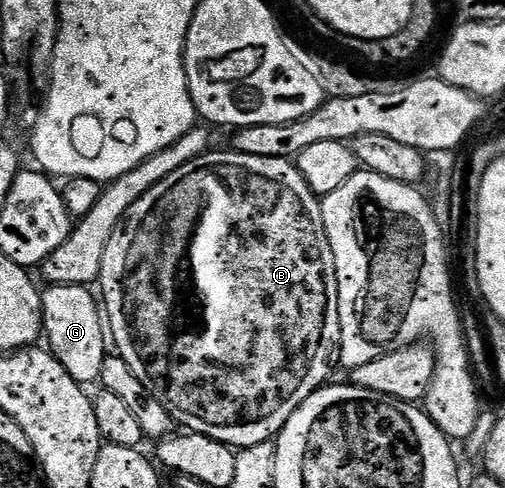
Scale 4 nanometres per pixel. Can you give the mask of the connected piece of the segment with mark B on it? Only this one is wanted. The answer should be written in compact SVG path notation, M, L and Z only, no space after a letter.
M209 151L186 163L186 167L178 167L174 175L166 175L166 179L150 187L142 199L134 202L122 224L114 231L110 243L106 243L98 289L102 294L102 309L106 314L111 344L112 341L116 344L115 352L126 359L126 367L134 371L142 387L162 403L177 426L184 425L180 427L218 439L239 451L272 441L297 407L331 378L328 376L332 373L332 361L334 365L340 351L338 279L334 251L330 251L330 239L320 210L321 198L308 186L306 179L302 179L295 164L287 157L216 152Z

